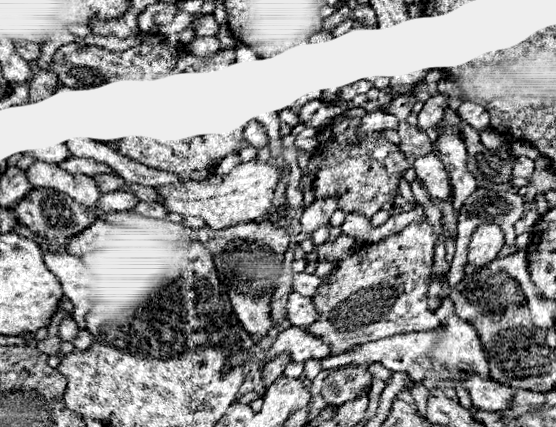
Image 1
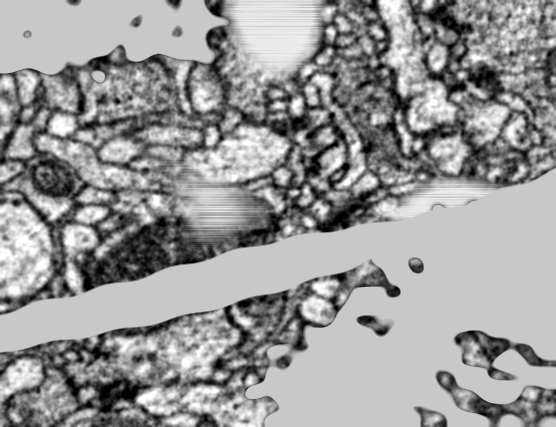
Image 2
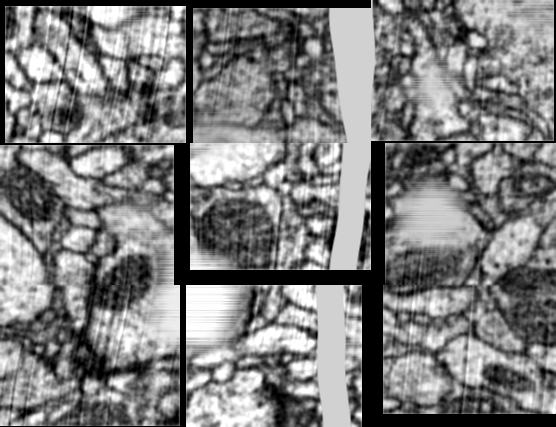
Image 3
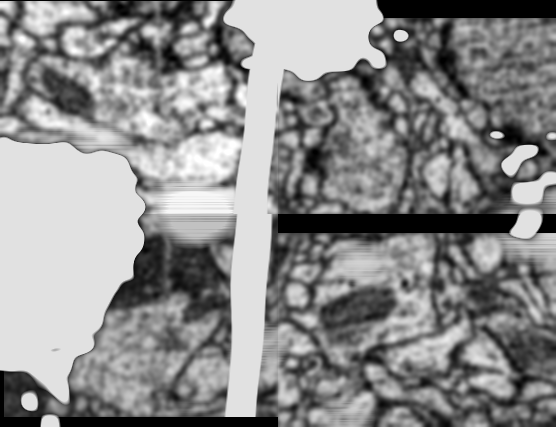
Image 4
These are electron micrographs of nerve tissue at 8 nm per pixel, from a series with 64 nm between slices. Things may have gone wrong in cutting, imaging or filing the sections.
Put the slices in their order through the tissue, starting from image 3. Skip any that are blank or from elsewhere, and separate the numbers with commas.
3, 2, 1, 4

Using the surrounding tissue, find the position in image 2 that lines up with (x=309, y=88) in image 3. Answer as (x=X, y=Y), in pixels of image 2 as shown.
(x=323, y=73)

